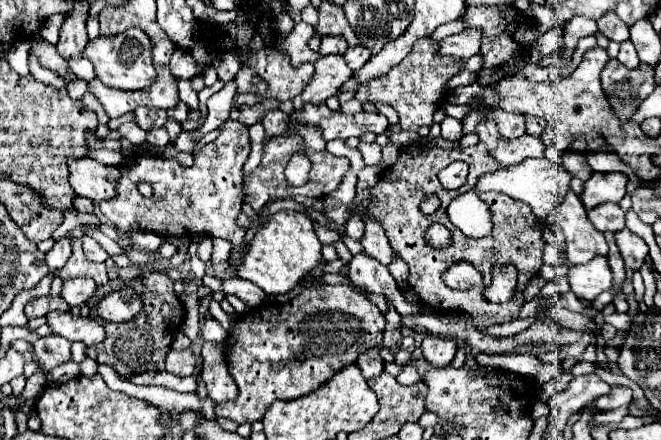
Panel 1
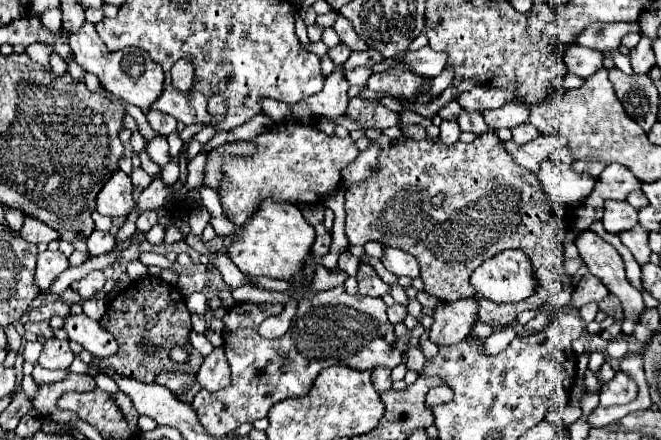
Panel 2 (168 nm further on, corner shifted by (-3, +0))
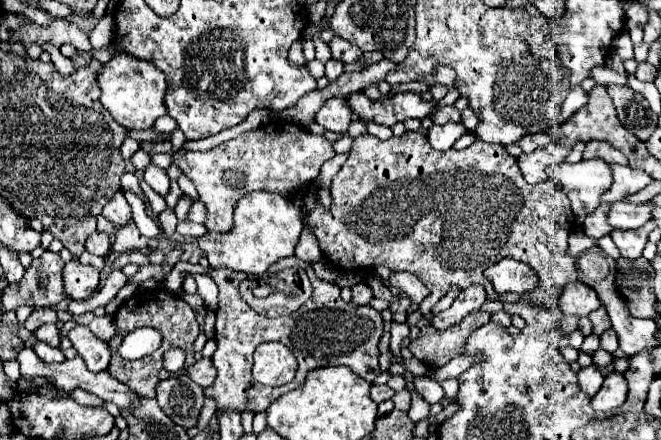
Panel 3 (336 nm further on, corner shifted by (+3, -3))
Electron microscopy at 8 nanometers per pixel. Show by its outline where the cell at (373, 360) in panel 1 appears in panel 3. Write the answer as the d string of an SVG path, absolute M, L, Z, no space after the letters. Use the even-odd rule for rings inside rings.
M374 385L372 391L370 391L370 395L372 395L372 399L374 399L376 403L382 403L382 401L392 399L394 391L392 391L388 385Z

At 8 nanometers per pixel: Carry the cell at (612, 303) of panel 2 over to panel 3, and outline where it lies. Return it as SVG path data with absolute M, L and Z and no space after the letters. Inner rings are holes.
M600 307L594 313L590 313L588 317L592 321L592 333L594 335L600 335L600 333L604 333L610 327L610 317L606 317L606 309L604 307Z

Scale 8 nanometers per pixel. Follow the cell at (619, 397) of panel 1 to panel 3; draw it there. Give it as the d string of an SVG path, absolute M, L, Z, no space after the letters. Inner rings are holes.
M612 371L604 377L600 391L592 397L592 407L596 411L612 413L626 401L626 393L628 393L628 385L626 385L624 375Z

